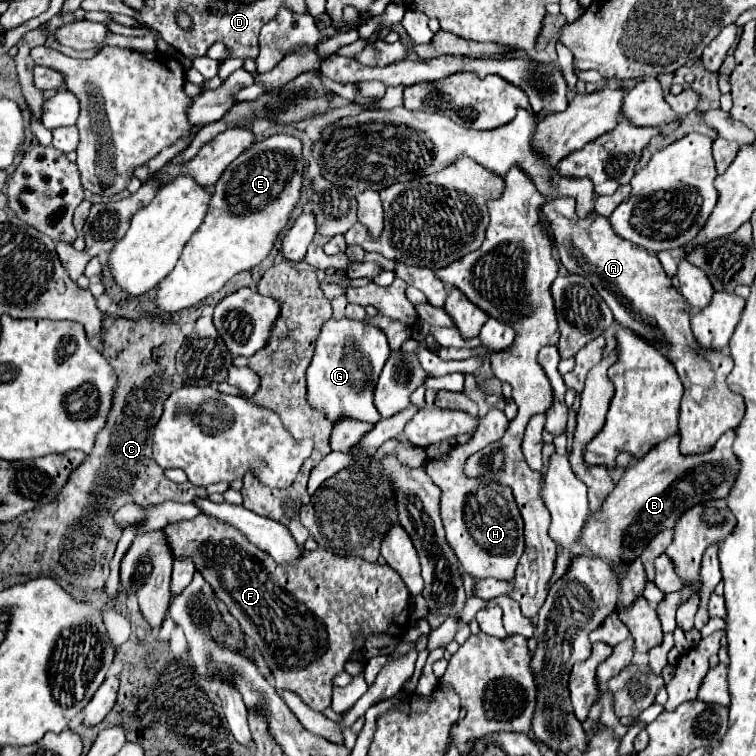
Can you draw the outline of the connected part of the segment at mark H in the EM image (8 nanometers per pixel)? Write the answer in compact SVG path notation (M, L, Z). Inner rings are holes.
M492 408L482 422L474 438L466 444L456 444L444 458L432 458L426 462L424 470L432 482L442 490L440 494L440 516L446 530L446 542L458 556L460 564L474 578L498 578L508 580L516 570L516 562L524 550L524 528L522 516L512 496L512 490L488 478L468 478L464 474L464 464L468 456L482 450L504 436L508 428L508 418L502 410Z

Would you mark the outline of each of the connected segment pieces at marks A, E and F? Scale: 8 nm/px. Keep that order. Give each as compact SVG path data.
M552 198L540 206L550 232L552 244L560 262L570 274L586 276L596 292L604 298L614 314L616 324L632 330L656 350L660 350L676 368L682 384L682 416L680 416L680 452L684 456L704 454L712 450L716 438L734 430L744 418L744 398L726 386L726 374L732 370L732 358L726 352L708 354L696 346L690 330L690 314L684 297L664 274L656 254L650 254L636 244L624 242L614 234L608 218L590 212L586 218L576 214L574 198Z
M276 134L244 150L216 182L200 230L186 242L174 270L158 284L156 308L162 312L190 308L218 292L234 274L258 266L278 234L288 228L288 218L300 200L302 170L302 144L294 136Z
M200 514L200 516L196 516L194 520L180 520L180 522L176 522L176 524L168 524L168 526L164 528L164 532L168 534L168 540L170 540L170 546L172 546L174 556L190 556L190 558L194 560L196 568L202 572L202 576L206 578L206 582L212 586L214 594L228 606L230 614L240 622L244 634L246 634L248 638L252 638L254 644L260 648L262 658L264 658L264 662L268 664L270 674L272 674L272 678L274 678L274 686L276 686L278 690L290 690L290 692L298 694L298 696L302 698L302 702L308 704L308 706L310 706L312 710L316 710L316 712L322 712L322 710L326 710L326 708L330 706L328 702L332 700L332 678L334 678L338 672L344 670L344 664L348 662L348 658L352 656L352 652L362 650L364 638L366 638L368 634L386 632L386 630L406 630L406 626L408 626L408 620L410 620L410 592L408 592L408 588L404 586L400 574L396 574L396 570L392 570L386 562L364 562L362 558L340 558L340 556L336 556L336 554L332 554L332 552L328 552L328 550L318 548L318 550L314 550L314 552L304 550L304 554L300 554L298 560L290 562L288 566L282 566L282 564L274 562L274 558L272 558L270 554L266 554L264 550L260 550L260 548L256 548L254 544L250 544L250 540L248 540L238 528L234 528L232 524L220 522L220 520L214 518L214 516L206 516L206 514Z

